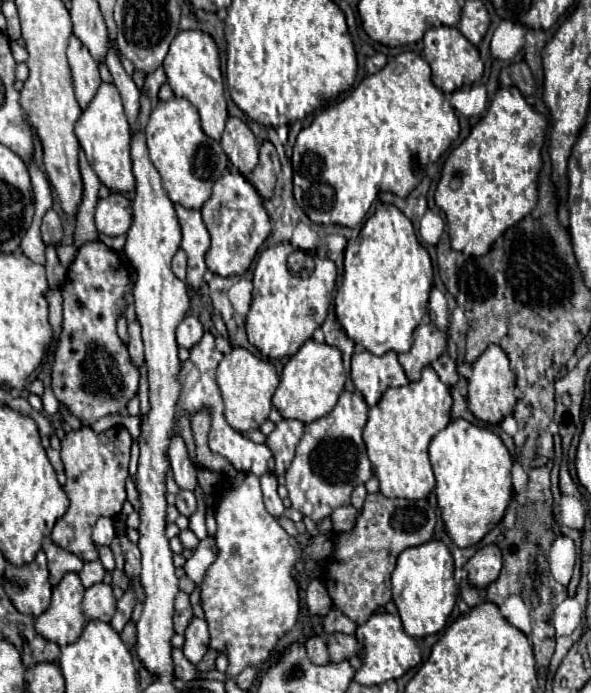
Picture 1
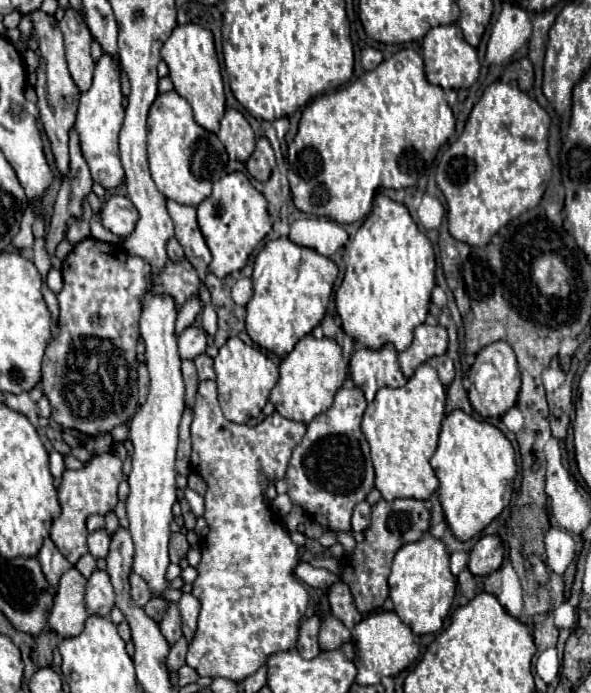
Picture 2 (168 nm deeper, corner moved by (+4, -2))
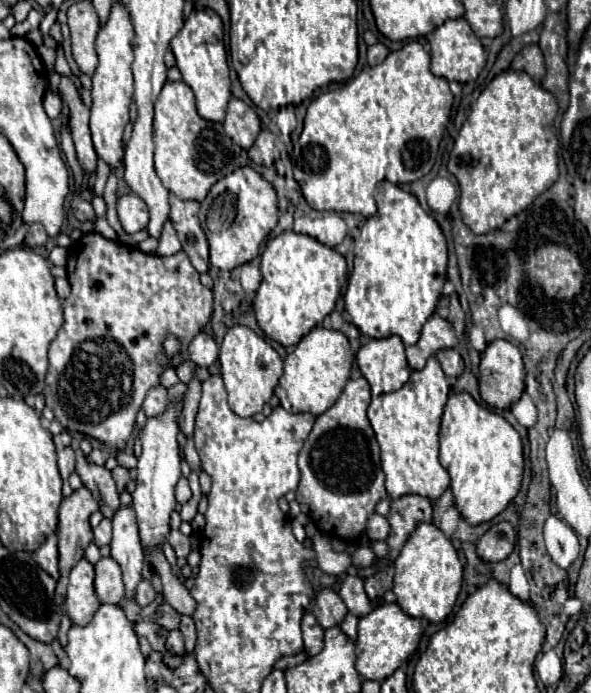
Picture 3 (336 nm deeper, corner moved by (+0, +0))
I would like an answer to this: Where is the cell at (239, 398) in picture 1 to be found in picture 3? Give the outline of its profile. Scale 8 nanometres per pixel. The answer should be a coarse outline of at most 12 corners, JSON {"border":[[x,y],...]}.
{"border":[[243,325],[219,349],[229,407],[253,417],[271,399],[283,361]]}

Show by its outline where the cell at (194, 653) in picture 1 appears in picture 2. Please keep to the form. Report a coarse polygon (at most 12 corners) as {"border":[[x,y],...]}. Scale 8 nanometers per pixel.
{"border":[[191,593],[177,601],[183,635],[191,639],[197,629],[201,605]]}

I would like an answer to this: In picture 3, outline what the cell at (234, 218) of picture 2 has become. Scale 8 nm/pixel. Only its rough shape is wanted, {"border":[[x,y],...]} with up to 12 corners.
{"border":[[251,167],[211,187],[199,221],[211,265],[257,257],[275,189]]}

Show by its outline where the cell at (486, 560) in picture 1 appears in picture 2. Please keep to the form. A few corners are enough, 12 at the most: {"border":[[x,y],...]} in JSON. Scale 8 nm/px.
{"border":[[483,535],[471,549],[469,571],[489,575],[501,567],[499,535]]}

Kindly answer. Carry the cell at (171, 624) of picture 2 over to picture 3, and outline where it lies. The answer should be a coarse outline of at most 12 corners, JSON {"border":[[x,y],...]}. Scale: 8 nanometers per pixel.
{"border":[[171,629],[165,647],[171,653],[183,655],[183,635]]}

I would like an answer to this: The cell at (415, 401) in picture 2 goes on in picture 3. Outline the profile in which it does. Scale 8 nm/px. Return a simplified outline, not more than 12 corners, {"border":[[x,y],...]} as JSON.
{"border":[[431,357],[371,401],[391,499],[437,499],[447,377]]}

